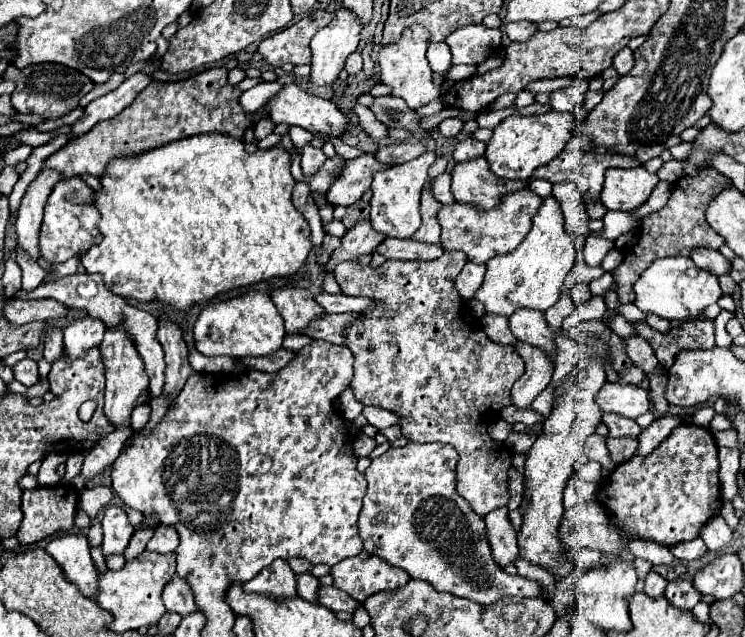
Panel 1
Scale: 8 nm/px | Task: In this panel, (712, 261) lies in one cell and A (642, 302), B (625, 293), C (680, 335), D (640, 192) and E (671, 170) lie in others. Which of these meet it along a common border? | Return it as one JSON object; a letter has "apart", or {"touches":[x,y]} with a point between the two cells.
{"A":{"touches":[701,267]},"B":{"touches":[702,247]},"C":"apart","D":"apart","E":"apart"}

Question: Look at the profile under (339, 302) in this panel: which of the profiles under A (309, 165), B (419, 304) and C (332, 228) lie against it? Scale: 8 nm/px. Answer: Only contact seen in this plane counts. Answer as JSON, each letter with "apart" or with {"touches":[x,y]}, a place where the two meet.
{"A":"apart","B":{"touches":[360,296]},"C":"apart"}

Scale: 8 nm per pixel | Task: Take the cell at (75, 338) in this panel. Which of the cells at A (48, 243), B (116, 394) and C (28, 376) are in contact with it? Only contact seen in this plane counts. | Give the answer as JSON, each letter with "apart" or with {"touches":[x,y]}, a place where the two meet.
{"A":"apart","B":{"touches":[103,337]},"C":"apart"}

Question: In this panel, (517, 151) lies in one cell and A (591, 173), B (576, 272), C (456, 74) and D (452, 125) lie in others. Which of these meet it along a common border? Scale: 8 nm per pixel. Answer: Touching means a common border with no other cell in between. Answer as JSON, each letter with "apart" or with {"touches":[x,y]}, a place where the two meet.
{"A":{"touches":[551,159]},"B":"apart","C":"apart","D":"apart"}

